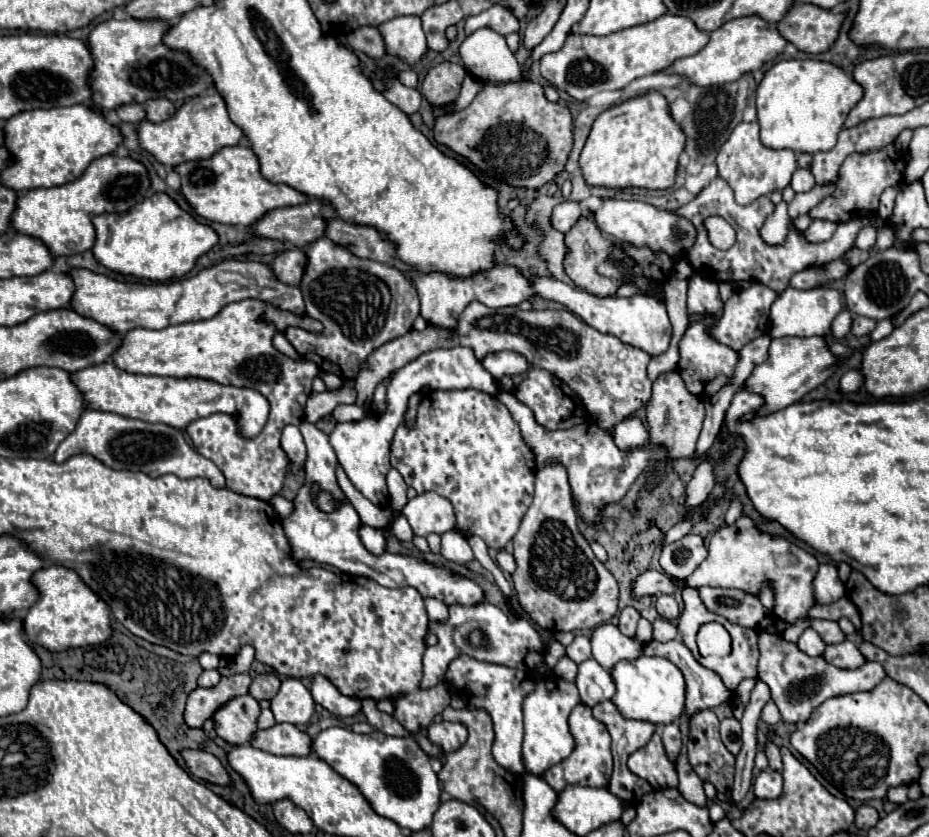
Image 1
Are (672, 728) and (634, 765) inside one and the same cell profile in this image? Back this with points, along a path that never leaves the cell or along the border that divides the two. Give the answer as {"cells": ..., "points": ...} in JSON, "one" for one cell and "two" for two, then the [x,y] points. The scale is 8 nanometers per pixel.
{"cells":"two","points":[[659,731],[661,734],[662,743],[664,743],[664,749],[666,749],[668,757],[674,761]]}

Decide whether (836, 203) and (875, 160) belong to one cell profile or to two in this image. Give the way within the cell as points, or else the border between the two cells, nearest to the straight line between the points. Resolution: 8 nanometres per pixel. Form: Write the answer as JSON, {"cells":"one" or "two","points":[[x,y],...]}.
{"cells":"one","points":[[853,182]]}

